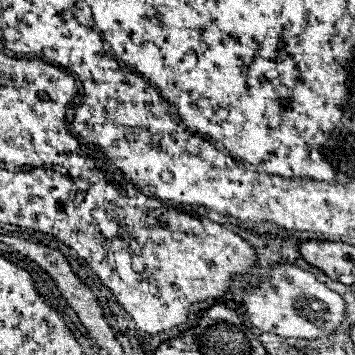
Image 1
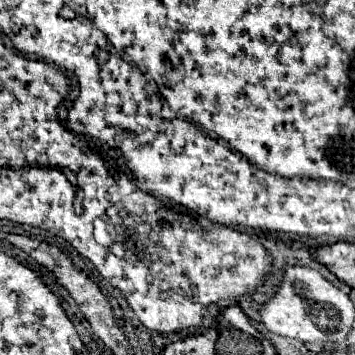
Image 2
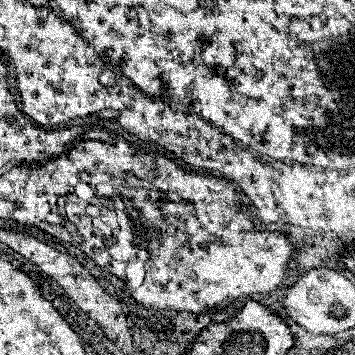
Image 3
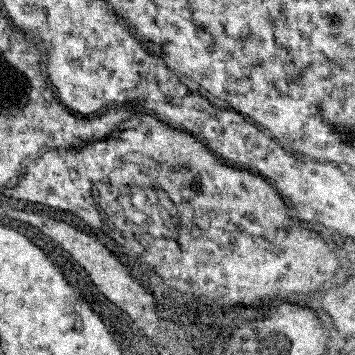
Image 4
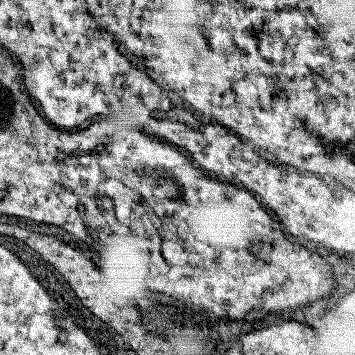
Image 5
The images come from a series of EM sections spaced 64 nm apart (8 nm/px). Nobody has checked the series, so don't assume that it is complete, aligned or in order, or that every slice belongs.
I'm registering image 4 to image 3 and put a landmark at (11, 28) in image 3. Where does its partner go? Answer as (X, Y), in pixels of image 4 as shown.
(54, 13)

